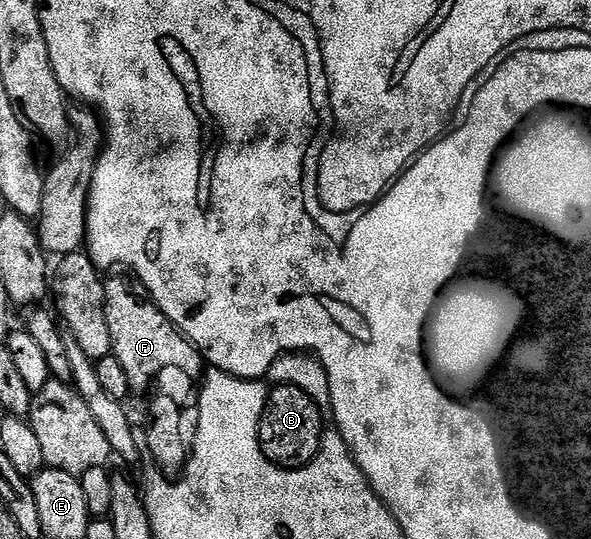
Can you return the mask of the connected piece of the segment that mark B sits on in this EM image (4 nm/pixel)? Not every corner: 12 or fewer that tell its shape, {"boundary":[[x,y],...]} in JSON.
{"boundary":[[298,386],[270,391],[261,449],[278,468],[305,468],[327,420]]}

